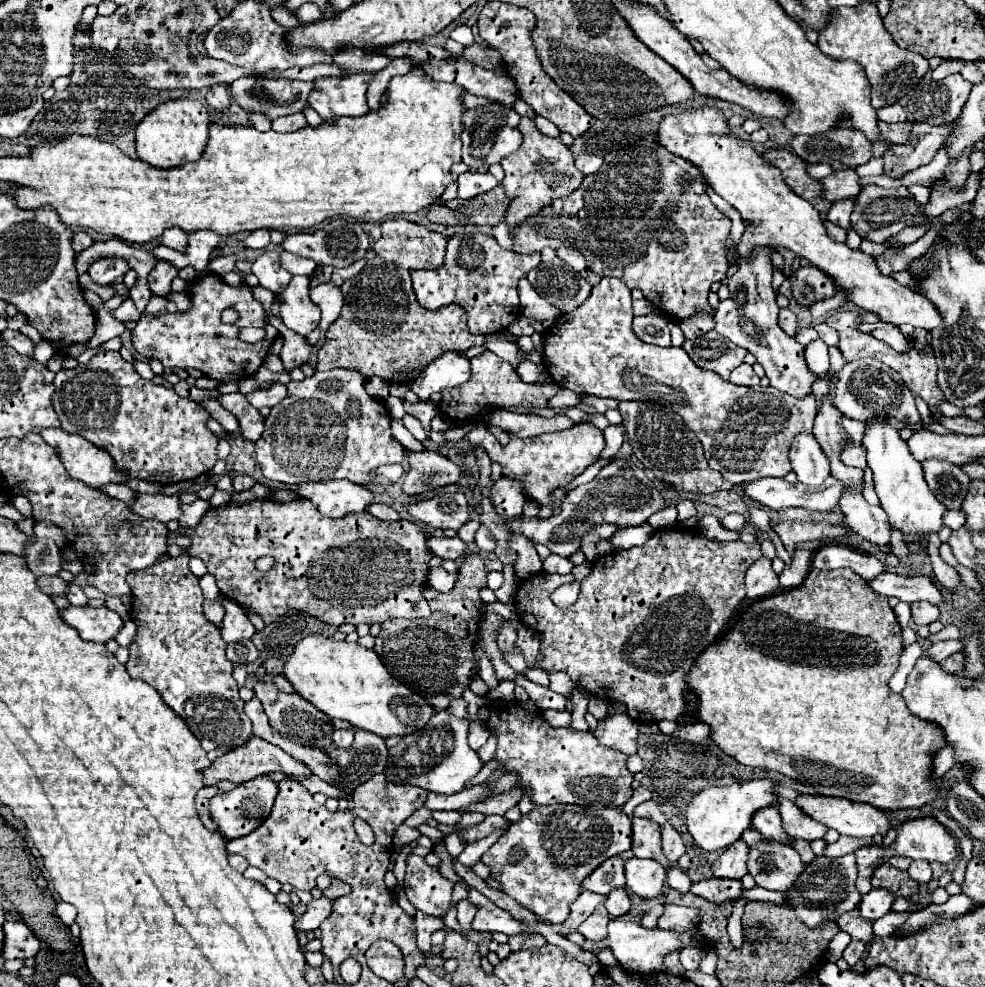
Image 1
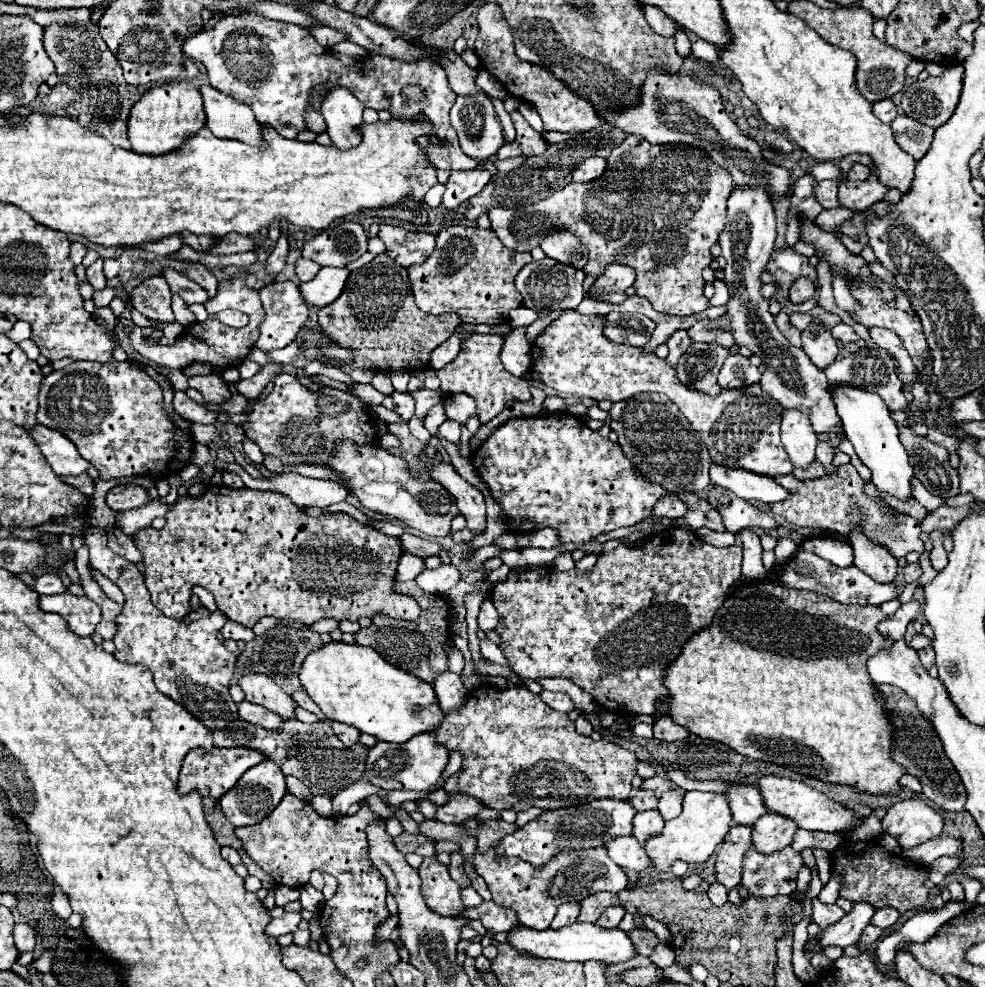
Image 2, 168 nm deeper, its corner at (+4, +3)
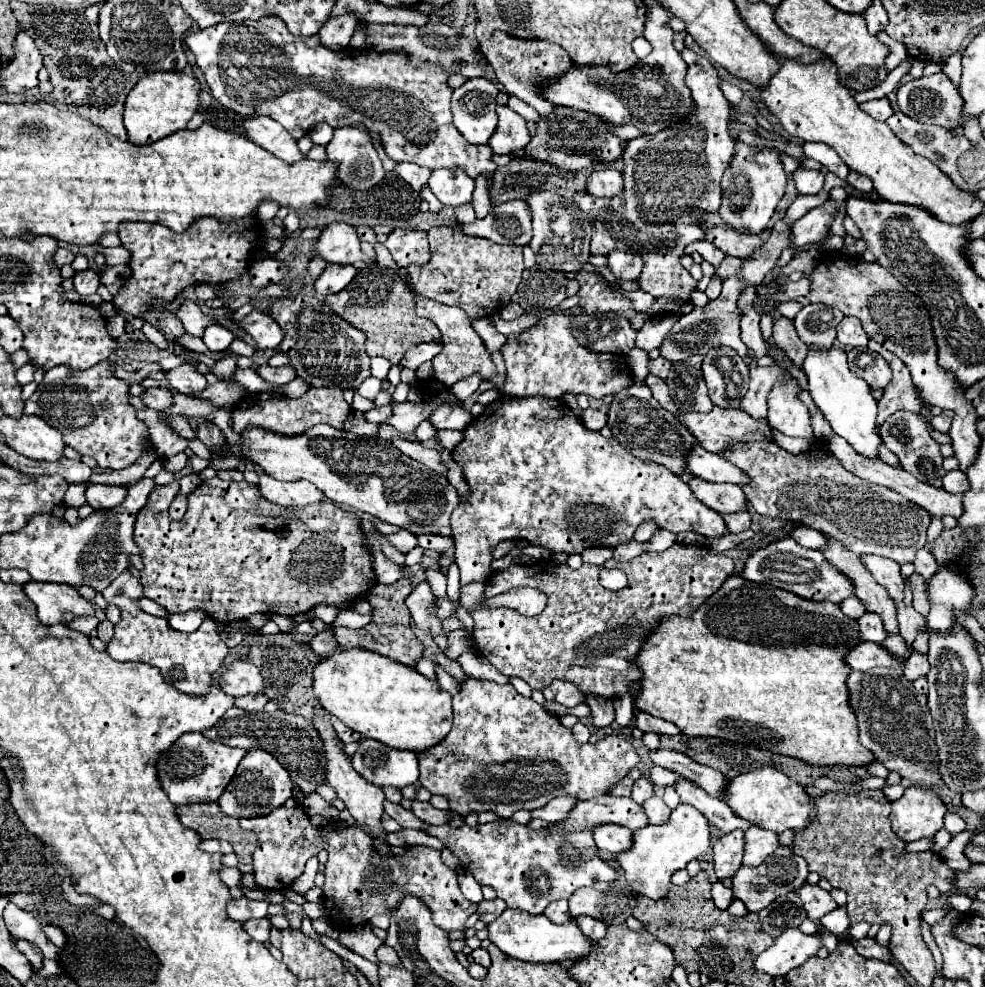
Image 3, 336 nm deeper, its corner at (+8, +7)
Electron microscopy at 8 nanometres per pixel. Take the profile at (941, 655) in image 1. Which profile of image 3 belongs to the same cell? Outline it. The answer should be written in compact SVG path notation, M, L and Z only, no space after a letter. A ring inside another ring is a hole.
M913 653L907 661L905 661L905 677L909 681L915 681L919 677L925 677L929 673L929 663L927 663L927 657L919 655L919 653Z

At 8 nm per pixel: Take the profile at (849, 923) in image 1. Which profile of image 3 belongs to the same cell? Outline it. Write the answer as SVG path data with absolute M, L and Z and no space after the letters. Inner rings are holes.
M805 883L801 889L797 889L793 893L799 895L799 899L801 899L801 903L803 903L809 919L813 919L813 921L817 921L825 913L831 913L831 911L837 909L837 903L833 901L833 897L827 891L823 891L819 885Z

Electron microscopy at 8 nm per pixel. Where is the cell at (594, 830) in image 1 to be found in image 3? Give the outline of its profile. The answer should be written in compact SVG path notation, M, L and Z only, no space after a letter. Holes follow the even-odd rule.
M601 795L595 799L579 801L565 821L549 825L549 827L553 831L567 831L567 827L575 827L577 831L581 831L583 827L593 829L599 823L617 823L635 831L639 827L649 825L649 819L643 807L635 803L631 797Z

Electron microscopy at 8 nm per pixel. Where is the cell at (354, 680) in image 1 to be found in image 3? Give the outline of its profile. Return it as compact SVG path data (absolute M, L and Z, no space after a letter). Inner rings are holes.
M337 651L325 661L319 661L313 667L313 689L321 707L331 715L339 717L347 727L361 733L361 737L375 739L391 749L409 749L409 751L425 751L429 747L439 745L453 725L453 709L451 695L439 687L437 681L431 681L419 675L413 667L397 663L393 659L375 655L371 651Z

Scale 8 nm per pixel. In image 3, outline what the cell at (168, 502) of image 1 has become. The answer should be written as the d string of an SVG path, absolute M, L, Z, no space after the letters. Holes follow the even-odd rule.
M89 483L85 489L85 499L93 509L113 509L125 499L125 487Z

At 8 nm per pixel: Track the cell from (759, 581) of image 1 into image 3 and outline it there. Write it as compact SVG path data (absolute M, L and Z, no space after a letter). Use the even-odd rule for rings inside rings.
M747 511L727 513L727 515L723 515L723 519L725 519L725 523L727 523L731 533L741 533L741 531L749 529L749 525L751 525L751 517L749 517Z

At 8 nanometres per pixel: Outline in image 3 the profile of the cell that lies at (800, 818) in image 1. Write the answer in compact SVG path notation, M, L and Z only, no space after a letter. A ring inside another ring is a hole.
M751 825L749 831L745 833L745 855L743 855L743 865L757 867L763 863L767 855L771 855L779 847L777 833L773 831L763 831L761 827Z

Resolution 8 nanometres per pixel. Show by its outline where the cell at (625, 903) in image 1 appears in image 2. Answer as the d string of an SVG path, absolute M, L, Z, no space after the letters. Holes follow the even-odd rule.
M611 905L611 907L605 909L605 913L597 919L595 925L599 925L599 927L615 927L623 919L623 915L625 915L625 909L621 905Z

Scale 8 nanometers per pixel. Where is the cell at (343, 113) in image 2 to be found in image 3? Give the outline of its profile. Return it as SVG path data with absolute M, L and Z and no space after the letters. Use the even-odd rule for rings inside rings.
M363 127L335 129L335 135L333 135L331 143L327 145L327 157L329 157L329 161L337 163L339 181L353 191L367 191L367 189L375 187L377 183L381 183L381 179L385 177L383 163L371 143L371 137L367 135L367 131L363 131Z

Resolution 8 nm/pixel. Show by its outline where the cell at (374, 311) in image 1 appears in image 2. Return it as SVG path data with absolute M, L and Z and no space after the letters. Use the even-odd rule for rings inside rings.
M387 253L377 255L371 263L353 271L339 299L331 303L331 307L319 309L319 325L323 333L335 345L353 353L353 361L349 363L331 359L333 367L343 373L351 373L353 369L375 373L417 373L421 369L429 369L431 353L455 331L459 323L461 317L455 313L423 313L413 301L407 269L391 261Z

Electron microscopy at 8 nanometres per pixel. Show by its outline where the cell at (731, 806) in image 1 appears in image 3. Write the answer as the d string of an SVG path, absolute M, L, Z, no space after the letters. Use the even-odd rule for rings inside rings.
M679 805L669 821L663 825L647 825L637 831L633 831L633 845L619 853L615 861L619 863L619 869L623 871L627 883L631 885L635 895L645 895L649 899L665 899L671 875L679 869L685 869L685 865L691 859L697 859L699 855L705 855L709 849L709 823L703 813L699 813L691 805Z

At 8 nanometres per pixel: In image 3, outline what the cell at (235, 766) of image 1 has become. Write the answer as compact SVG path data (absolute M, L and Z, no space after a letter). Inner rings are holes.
M189 731L181 735L159 759L157 759L157 777L161 781L163 791L167 793L173 805L189 805L189 803L211 803L221 797L227 783L235 775L239 761L247 751L229 747L223 743L215 743L207 739L203 733Z

